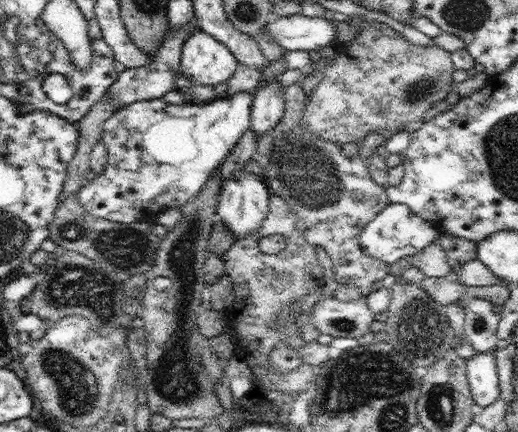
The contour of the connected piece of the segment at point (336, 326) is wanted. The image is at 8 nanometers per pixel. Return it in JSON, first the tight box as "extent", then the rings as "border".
{"extent":[312,297,375,338],"border":[[[335,297],[328,298],[318,301],[315,307],[312,323],[320,335],[329,334],[333,338],[361,338],[370,332],[375,320],[375,315],[369,309],[365,297],[347,303]]]}

